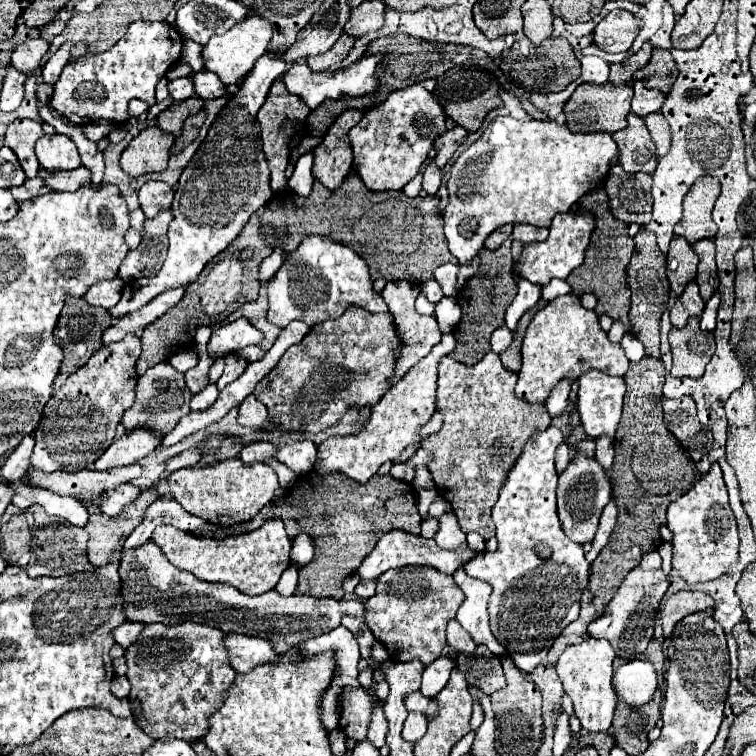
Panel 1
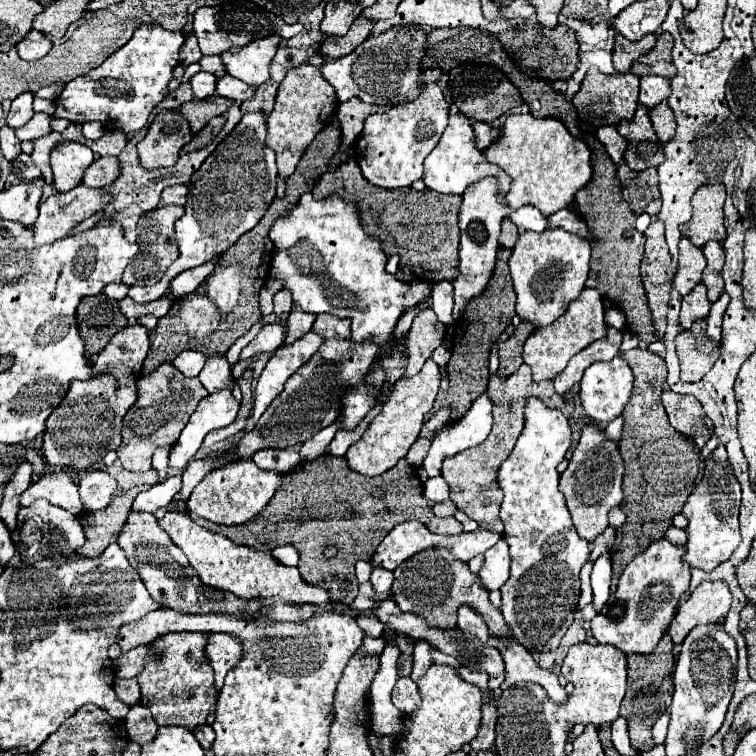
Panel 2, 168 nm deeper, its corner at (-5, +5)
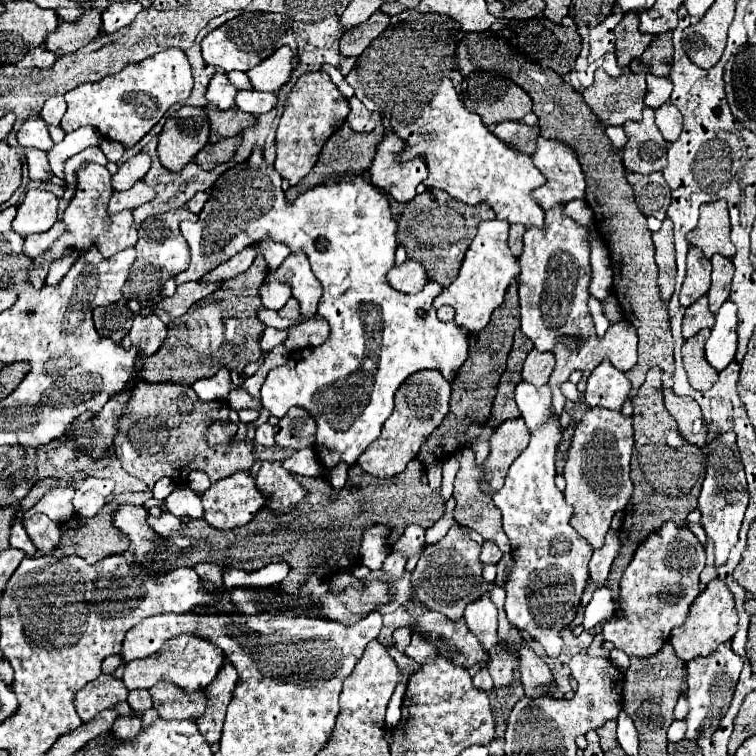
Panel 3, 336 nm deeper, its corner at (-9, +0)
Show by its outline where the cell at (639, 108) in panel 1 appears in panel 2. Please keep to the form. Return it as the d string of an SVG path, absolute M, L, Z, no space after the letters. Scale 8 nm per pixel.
M647 74L641 78L641 90L639 90L639 102L643 106L647 106L649 110L655 108L657 104L661 104L663 100L667 100L671 94L671 86L669 80L661 78L661 76L653 76Z

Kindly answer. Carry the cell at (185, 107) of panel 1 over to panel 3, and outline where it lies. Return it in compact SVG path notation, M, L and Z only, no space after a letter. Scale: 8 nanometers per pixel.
M231 107L231 109L209 109L207 111L207 117L209 117L209 127L211 127L211 135L209 135L209 143L217 143L219 139L223 137L233 137L233 135L239 135L245 127L253 125L255 117L237 109L237 107Z

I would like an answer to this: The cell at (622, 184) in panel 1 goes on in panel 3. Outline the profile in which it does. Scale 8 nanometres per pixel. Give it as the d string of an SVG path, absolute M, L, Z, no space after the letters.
M627 173L627 181L633 187L635 203L639 211L645 217L657 217L663 221L671 201L671 193L663 175L661 173L651 173L651 175Z

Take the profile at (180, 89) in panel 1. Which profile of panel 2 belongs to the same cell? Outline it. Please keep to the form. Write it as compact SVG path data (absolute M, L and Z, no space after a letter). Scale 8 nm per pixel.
M197 72L191 78L191 86L193 86L193 94L195 98L203 100L209 96L215 96L215 86L217 86L217 76L209 74L209 72Z

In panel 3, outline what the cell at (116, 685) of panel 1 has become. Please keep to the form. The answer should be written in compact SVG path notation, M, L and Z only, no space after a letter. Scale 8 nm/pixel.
M145 689L129 691L127 703L129 703L129 705L131 705L131 709L133 709L133 711L137 711L137 713L143 713L145 709L149 709L149 707L153 705L151 695L149 695L149 691L145 691Z

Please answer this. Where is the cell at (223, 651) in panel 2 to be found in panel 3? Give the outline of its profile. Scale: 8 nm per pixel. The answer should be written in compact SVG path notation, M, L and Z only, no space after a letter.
M185 633L181 637L169 639L163 645L163 649L153 653L151 657L125 663L123 683L129 691L133 691L133 689L151 689L153 683L167 679L185 691L197 691L197 689L205 689L219 675L223 665L225 665L225 653L221 649L217 649L213 643L201 637L193 637Z

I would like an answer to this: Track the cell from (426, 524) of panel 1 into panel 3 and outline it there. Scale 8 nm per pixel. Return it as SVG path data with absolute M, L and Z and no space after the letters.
M521 417L517 419L507 419L505 423L501 423L495 433L491 436L490 440L489 457L477 465L475 463L475 453L471 449L461 449L455 457L459 461L459 473L455 477L455 501L457 501L457 507L455 507L455 519L459 525L465 525L465 527L471 527L475 529L483 539L487 541L493 541L499 545L499 549L503 553L511 551L511 545L509 545L509 539L501 527L501 511L493 505L493 499L491 499L491 493L485 493L483 491L483 485L489 485L493 491L501 489L503 485L503 479L505 479L505 469L509 469L509 465L519 457L521 449L525 449L525 445L529 443L529 433L527 433L527 427L525 427L525 421L521 421Z

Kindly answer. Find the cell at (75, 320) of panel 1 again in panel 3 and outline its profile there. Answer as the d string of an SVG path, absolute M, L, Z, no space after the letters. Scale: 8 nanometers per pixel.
M117 301L107 307L97 307L97 309L93 309L93 323L101 337L121 343L121 339L131 329L133 311L127 307L125 301Z

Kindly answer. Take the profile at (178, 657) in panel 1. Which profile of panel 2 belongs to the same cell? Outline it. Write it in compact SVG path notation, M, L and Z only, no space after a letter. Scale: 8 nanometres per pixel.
M175 632L165 634L151 644L153 650L163 652L157 660L149 658L145 670L137 676L141 686L141 704L147 706L159 726L177 724L195 730L207 722L209 708L215 704L217 690L213 686L213 668L205 660L207 634L201 632Z

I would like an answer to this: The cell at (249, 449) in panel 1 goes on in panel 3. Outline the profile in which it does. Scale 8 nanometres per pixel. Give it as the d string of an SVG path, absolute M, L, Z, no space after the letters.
M263 461L255 483L261 491L265 491L265 495L275 497L271 499L273 509L289 509L289 505L295 505L305 495L305 489L301 489L291 473L277 461Z

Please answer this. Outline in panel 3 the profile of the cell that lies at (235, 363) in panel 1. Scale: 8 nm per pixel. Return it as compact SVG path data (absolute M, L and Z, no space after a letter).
M267 327L261 337L259 337L259 345L261 345L261 351L269 353L273 351L277 345L281 345L287 337L287 331L279 331L279 329L273 329L273 327Z

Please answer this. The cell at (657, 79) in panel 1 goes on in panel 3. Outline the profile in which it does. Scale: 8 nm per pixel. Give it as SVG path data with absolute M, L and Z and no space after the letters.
M663 33L651 41L651 45L635 63L631 63L631 69L633 73L651 73L651 75L667 77L671 65L673 65L671 33Z

